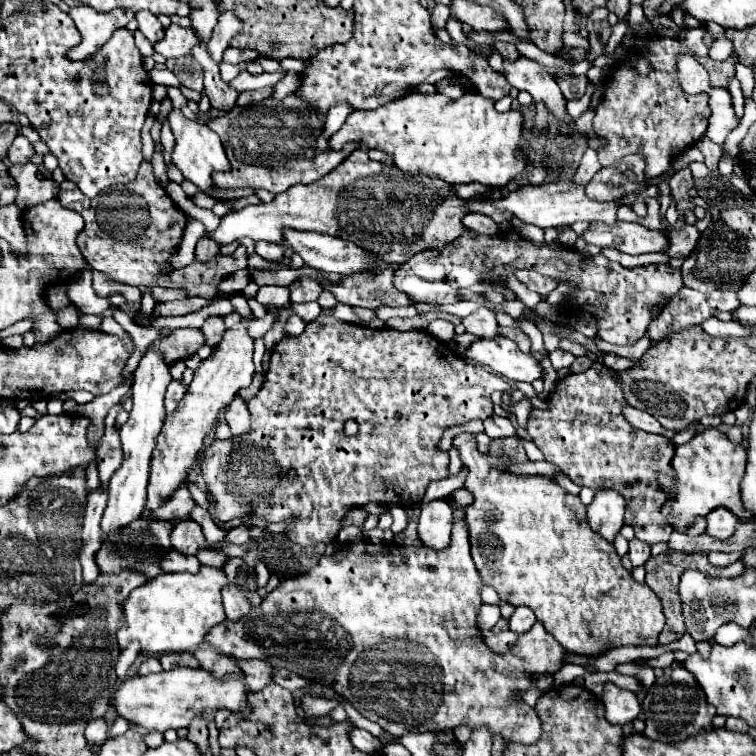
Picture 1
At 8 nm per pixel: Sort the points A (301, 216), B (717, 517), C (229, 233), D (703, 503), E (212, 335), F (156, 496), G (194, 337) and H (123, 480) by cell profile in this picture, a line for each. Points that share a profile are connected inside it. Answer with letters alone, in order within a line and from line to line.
A C
B
D
E
F
G
H

